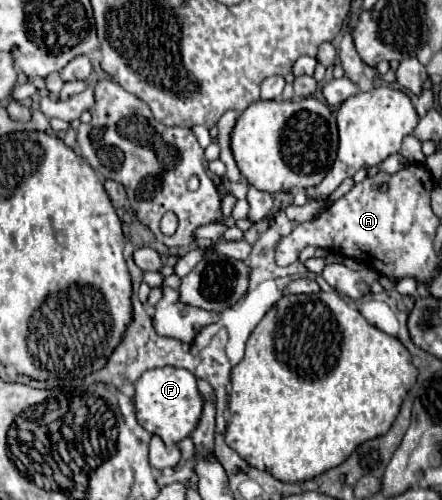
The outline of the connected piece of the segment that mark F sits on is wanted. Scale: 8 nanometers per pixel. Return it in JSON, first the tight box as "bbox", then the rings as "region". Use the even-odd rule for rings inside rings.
{"bbox":[135,368,203,444],"region":[[[153,368],[143,372],[143,376],[135,382],[135,412],[137,422],[151,434],[159,436],[165,444],[177,444],[183,438],[187,438],[201,416],[203,410],[203,398],[197,390],[195,376],[183,368]]]}

